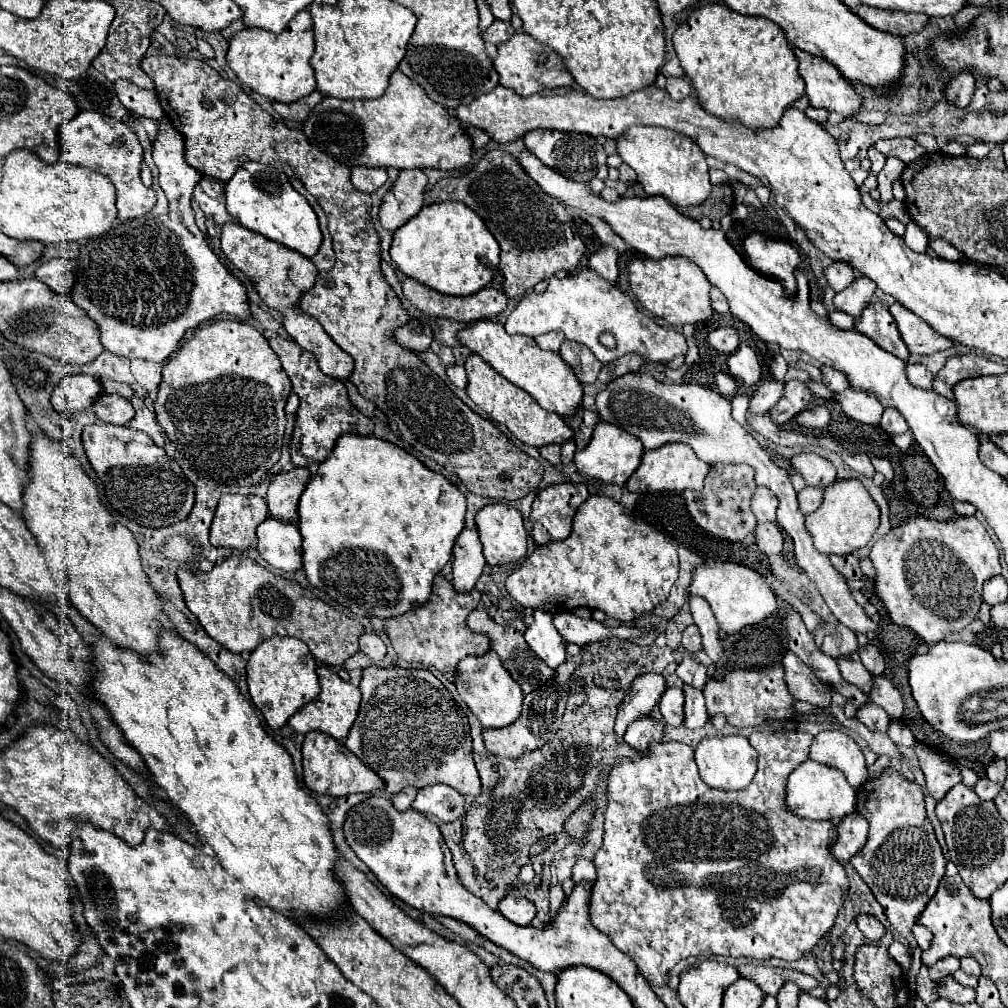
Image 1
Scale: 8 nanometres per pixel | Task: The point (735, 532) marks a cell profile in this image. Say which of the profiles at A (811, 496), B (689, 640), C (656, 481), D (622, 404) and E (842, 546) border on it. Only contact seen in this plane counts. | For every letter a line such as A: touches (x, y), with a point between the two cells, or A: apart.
A: apart
B: apart
C: touches (702, 486)
D: touches (739, 464)
E: apart

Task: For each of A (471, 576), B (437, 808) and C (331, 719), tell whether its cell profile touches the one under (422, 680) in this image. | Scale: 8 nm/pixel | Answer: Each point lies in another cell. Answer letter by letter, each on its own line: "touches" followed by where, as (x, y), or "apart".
A: apart
B: touches (445, 784)
C: touches (357, 713)

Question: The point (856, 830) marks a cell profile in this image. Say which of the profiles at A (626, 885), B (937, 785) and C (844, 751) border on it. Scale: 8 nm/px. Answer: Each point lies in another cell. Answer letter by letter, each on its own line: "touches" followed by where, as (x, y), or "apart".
A: touches (832, 844)
B: apart
C: apart

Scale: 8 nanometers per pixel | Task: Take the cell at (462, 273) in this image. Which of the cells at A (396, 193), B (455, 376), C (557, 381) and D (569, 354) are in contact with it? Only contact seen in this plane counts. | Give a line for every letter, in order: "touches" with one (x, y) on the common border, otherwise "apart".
A: touches (410, 218)
B: apart
C: apart
D: apart

